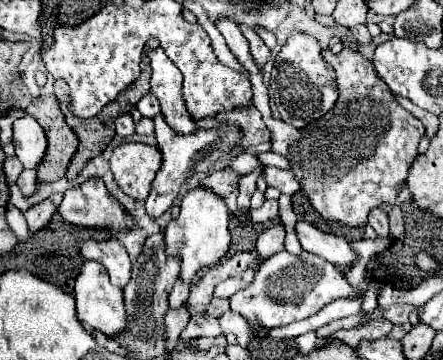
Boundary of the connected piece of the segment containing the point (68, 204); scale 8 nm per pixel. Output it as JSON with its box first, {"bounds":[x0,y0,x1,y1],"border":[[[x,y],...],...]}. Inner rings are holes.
{"bounds":[58,179,126,235],"border":[[[90,179],[82,183],[82,187],[70,187],[64,193],[58,213],[70,225],[106,229],[110,235],[122,231],[122,223],[126,223],[126,215],[122,215],[118,199],[102,187],[100,179]]]}

